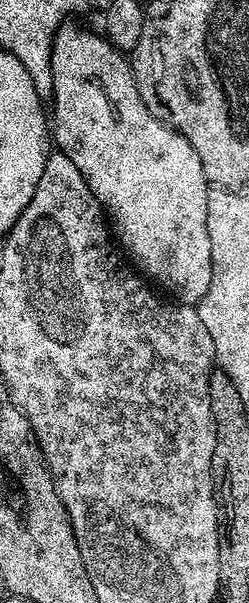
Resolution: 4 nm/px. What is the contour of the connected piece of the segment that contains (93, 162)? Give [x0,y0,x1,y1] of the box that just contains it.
[49,21,213,305]

